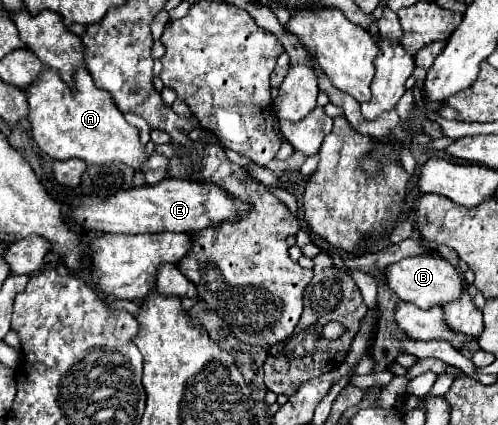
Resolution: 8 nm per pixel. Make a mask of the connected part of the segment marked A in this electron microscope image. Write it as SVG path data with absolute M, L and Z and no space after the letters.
M47 68L25 94L33 140L47 156L55 160L79 158L87 166L121 162L135 172L141 172L141 164L145 164L145 158L149 156L139 140L139 130L123 118L115 102L109 98L109 92L93 84L93 78L85 68L75 72L75 94L51 68Z

